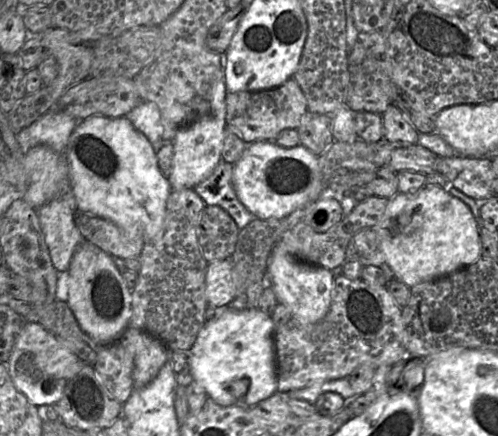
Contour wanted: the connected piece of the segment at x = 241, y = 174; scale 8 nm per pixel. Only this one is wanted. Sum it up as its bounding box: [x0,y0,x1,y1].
[233,141,323,219]

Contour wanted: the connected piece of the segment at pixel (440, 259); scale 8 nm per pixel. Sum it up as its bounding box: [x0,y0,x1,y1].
[371,186,482,287]

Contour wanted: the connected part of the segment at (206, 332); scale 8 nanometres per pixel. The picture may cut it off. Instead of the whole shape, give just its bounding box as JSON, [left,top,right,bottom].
[187,307,277,408]

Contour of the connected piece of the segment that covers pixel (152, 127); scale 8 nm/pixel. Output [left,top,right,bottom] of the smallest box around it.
[125,101,163,150]

